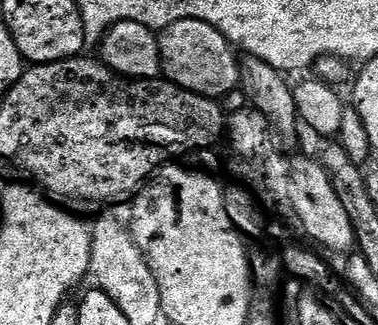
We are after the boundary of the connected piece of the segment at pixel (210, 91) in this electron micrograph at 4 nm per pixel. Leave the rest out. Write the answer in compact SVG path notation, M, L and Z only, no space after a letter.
M182 19L176 23L170 23L168 27L162 28L158 41L162 74L177 86L208 97L227 95L231 90L236 90L239 87L241 63L238 58L235 60L236 48L230 38L211 23L206 23L203 19Z

